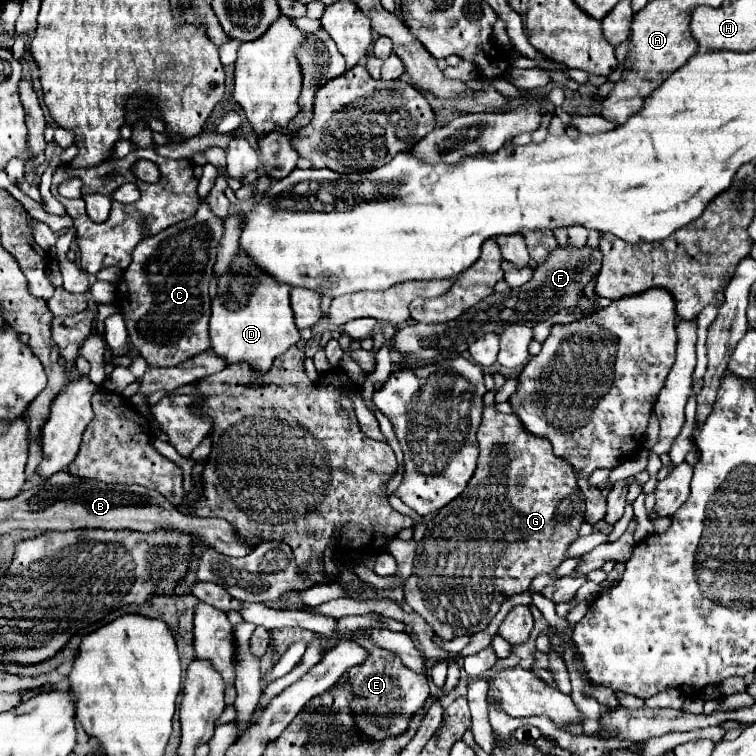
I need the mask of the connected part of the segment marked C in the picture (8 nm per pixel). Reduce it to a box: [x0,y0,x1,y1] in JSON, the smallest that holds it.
[118,201,224,367]

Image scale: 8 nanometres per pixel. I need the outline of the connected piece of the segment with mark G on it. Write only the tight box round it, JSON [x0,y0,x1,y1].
[404,403,584,641]

